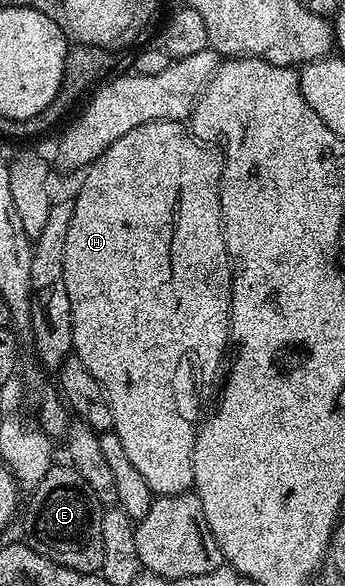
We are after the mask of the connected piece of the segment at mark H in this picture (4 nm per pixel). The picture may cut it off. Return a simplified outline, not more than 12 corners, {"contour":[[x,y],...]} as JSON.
{"contour":[[180,121],[85,170],[73,352],[163,497],[232,341],[224,161]]}

